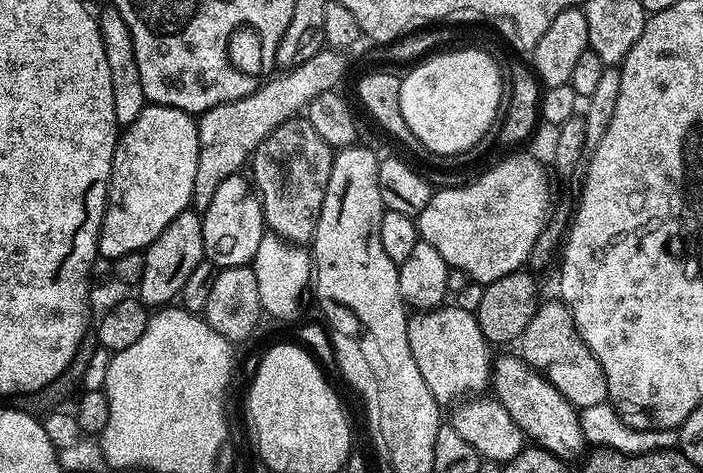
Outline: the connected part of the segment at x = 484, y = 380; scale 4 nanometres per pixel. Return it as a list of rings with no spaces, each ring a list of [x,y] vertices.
[[[452,302],[438,308],[413,311],[408,317],[408,337],[410,354],[414,354],[414,362],[418,362],[418,370],[422,370],[422,378],[426,381],[426,386],[430,386],[430,394],[434,394],[437,404],[448,406],[465,394],[480,394],[483,393],[480,392],[483,388],[489,387],[494,356],[493,353],[488,353],[490,345],[478,326],[475,312],[462,310]]]

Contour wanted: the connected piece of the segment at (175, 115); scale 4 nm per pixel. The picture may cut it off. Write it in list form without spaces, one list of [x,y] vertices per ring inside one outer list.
[[[148,104],[138,114],[138,118],[134,118],[134,122],[127,125],[119,133],[116,141],[116,149],[114,150],[114,158],[112,159],[112,173],[110,174],[110,182],[108,183],[108,203],[104,210],[104,220],[100,224],[98,252],[103,259],[105,256],[105,261],[111,262],[117,260],[122,254],[143,252],[144,249],[149,248],[154,242],[154,238],[158,238],[158,234],[162,234],[162,230],[166,230],[166,226],[170,226],[170,222],[174,222],[174,218],[178,218],[178,214],[189,211],[192,202],[192,191],[194,190],[194,174],[198,174],[199,149],[200,130],[197,121],[187,112],[183,112],[177,108],[171,108],[170,106],[162,106],[161,104]]]

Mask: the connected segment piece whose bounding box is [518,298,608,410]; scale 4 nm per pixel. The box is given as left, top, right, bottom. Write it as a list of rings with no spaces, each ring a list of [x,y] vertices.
[[[553,298],[549,304],[544,302],[537,307],[534,318],[530,318],[530,326],[526,326],[519,338],[518,347],[519,355],[528,366],[546,377],[573,408],[579,410],[608,400],[608,387],[602,366],[580,337],[572,311],[559,299]]]

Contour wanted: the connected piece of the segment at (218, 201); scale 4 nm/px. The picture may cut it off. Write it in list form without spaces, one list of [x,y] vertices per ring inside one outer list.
[[[237,174],[225,178],[222,186],[214,190],[214,198],[210,198],[210,206],[206,206],[202,214],[204,254],[217,269],[251,265],[252,259],[258,254],[258,242],[262,242],[266,235],[261,198],[254,191],[253,185],[242,177]]]

